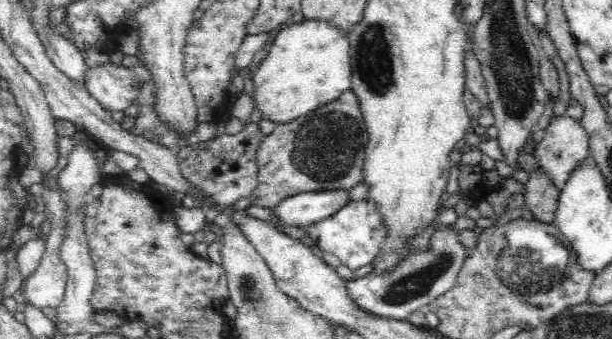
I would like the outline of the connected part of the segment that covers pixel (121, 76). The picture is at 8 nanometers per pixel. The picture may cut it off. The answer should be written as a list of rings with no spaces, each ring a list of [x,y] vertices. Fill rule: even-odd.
[[[107,60],[101,63],[103,66],[87,68],[85,77],[87,91],[108,113],[124,112],[125,108],[135,102],[139,93],[137,87],[132,85],[131,69]]]

